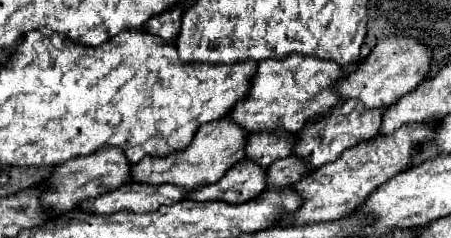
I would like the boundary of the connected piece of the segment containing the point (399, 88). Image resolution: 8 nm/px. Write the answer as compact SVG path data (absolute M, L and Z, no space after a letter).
M388 37L378 41L374 51L346 79L336 83L336 89L346 99L360 99L366 107L388 107L402 95L408 95L424 81L430 71L432 51L412 37Z

